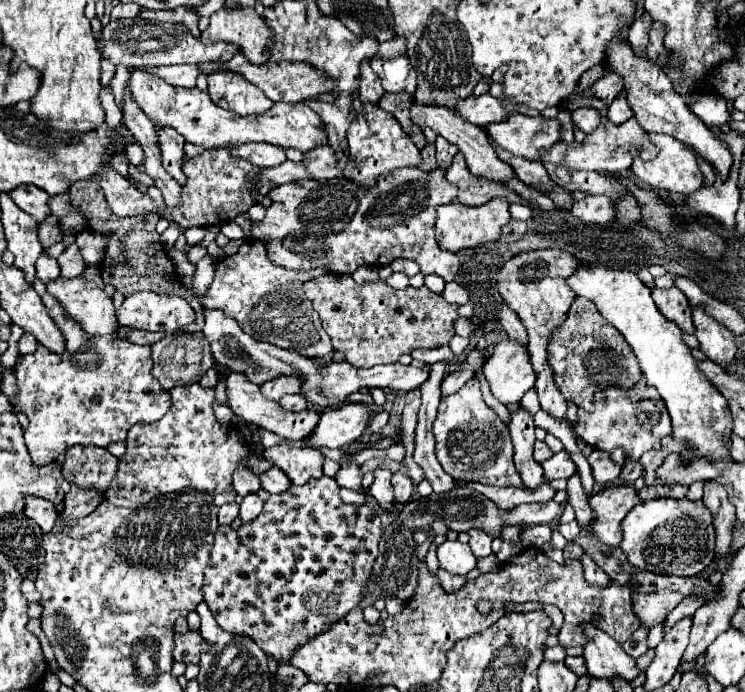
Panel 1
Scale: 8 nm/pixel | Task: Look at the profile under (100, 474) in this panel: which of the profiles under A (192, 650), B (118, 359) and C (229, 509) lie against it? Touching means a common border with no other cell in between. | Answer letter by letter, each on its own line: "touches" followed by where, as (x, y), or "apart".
A: apart
B: touches (85, 445)
C: apart

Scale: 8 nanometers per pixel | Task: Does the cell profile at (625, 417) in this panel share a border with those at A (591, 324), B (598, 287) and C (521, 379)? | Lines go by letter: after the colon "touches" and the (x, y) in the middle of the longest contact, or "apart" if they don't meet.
A: touches (606, 389)
B: touches (661, 400)
C: apart

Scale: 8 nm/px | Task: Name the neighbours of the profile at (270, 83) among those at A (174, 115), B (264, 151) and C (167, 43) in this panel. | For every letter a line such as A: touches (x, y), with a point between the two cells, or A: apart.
A: touches (287, 102)
B: apart
C: touches (218, 62)

